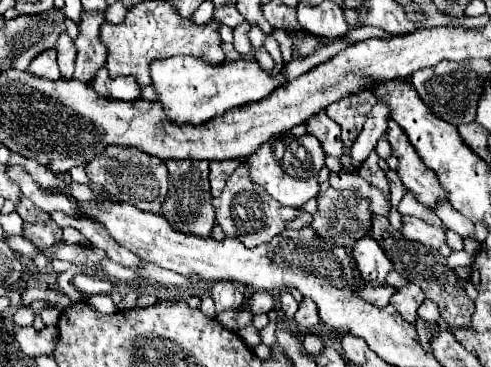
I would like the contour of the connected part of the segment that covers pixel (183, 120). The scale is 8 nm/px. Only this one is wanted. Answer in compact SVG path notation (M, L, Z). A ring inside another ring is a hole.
M173 56L153 60L151 64L151 86L159 94L157 102L163 106L165 116L173 124L205 124L217 116L223 116L227 110L237 108L241 104L257 102L269 96L277 86L281 86L283 76L277 74L271 78L257 60L245 62L237 60L231 64L207 64L201 58L193 56Z

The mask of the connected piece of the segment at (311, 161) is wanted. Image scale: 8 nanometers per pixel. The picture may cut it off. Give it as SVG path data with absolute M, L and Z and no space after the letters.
M285 134L273 136L273 140L261 144L261 148L257 148L257 152L253 152L253 156L247 156L243 162L249 164L251 180L261 184L269 192L269 196L273 196L283 206L301 208L319 192L317 172L325 166L325 152L321 148L321 142L311 134L299 138Z

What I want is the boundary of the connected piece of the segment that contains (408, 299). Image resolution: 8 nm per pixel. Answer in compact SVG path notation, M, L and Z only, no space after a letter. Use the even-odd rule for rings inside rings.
M407 284L397 290L397 294L391 298L391 304L399 310L403 320L415 322L417 308L423 300L425 300L425 294L421 292L421 288L417 284Z

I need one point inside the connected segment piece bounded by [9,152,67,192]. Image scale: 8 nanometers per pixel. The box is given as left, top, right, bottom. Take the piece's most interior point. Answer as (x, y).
(45, 179)

